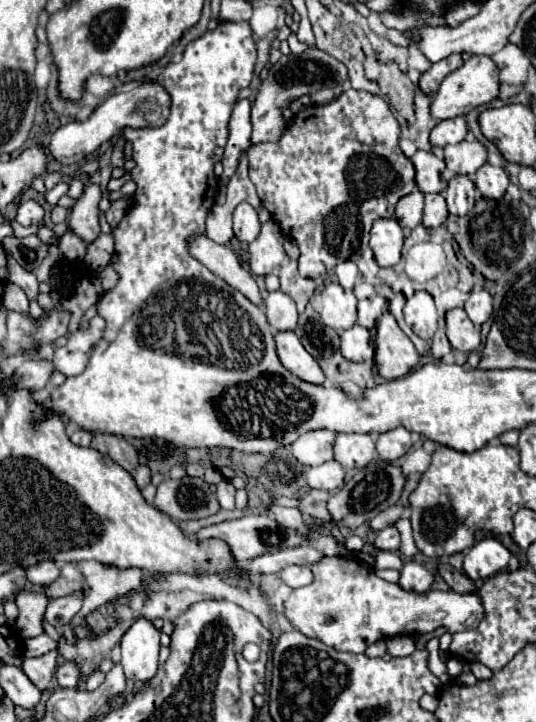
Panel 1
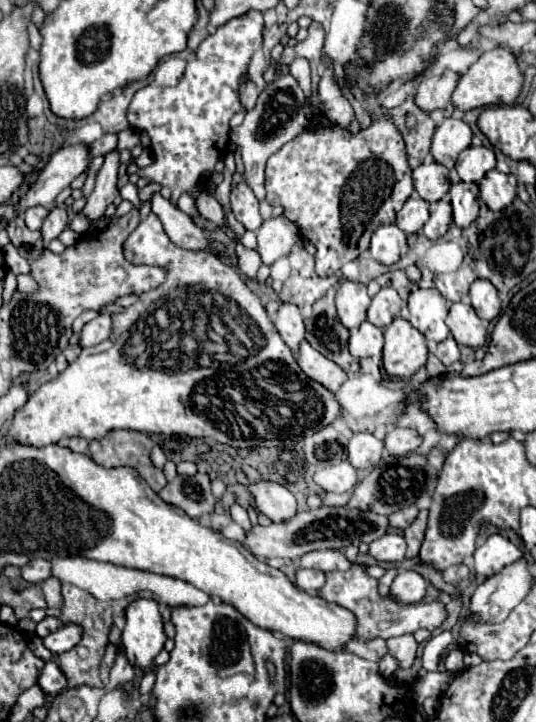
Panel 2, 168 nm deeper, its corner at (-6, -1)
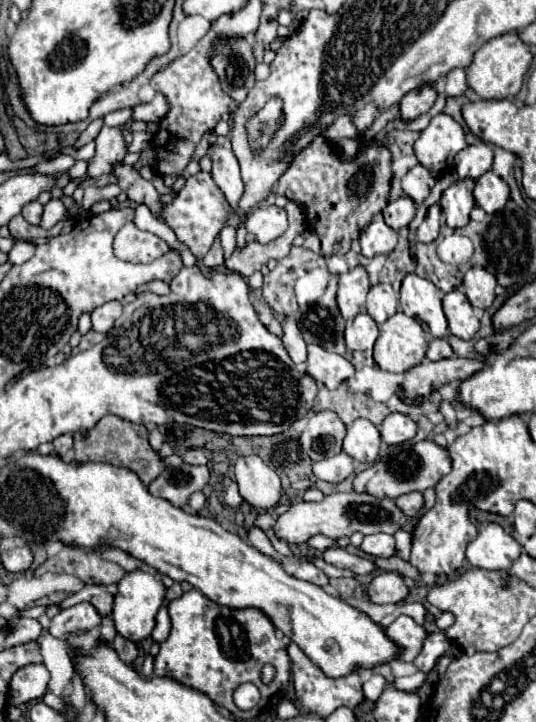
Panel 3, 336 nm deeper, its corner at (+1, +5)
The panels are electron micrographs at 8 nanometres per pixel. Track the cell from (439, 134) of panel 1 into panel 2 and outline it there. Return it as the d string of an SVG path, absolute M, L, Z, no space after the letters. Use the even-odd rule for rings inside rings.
M445 118L443 124L435 130L431 154L435 162L443 164L445 168L453 168L457 156L471 146L471 128L461 118Z

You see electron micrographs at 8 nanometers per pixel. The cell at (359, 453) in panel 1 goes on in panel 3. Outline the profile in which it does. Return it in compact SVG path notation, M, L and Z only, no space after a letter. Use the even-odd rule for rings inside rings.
M356 420L344 438L344 452L358 462L372 464L380 450L380 432L368 420Z

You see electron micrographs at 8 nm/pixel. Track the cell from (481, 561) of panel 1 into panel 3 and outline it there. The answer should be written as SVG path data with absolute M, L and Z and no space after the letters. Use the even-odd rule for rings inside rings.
M486 524L466 548L466 560L482 570L506 570L520 556L520 544L498 524Z

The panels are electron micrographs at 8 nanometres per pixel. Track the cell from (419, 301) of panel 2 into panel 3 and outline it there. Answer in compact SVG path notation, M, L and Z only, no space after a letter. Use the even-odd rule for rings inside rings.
M408 274L400 288L400 310L426 324L430 336L446 338L448 324L442 312L442 292L426 278Z

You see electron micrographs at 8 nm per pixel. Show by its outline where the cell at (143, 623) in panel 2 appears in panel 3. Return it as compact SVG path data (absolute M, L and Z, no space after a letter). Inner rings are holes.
M134 570L128 572L120 582L118 582L118 596L114 598L114 626L116 632L122 634L126 640L132 640L134 644L142 642L144 638L148 638L156 626L156 614L158 608L164 602L164 584L160 580L156 580L152 574L142 572L142 570Z

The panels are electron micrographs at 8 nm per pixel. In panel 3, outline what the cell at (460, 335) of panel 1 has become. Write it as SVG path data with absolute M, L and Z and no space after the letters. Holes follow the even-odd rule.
M452 290L444 296L444 314L448 318L448 328L454 336L462 340L472 340L478 332L480 322L474 316L474 310L462 290Z

